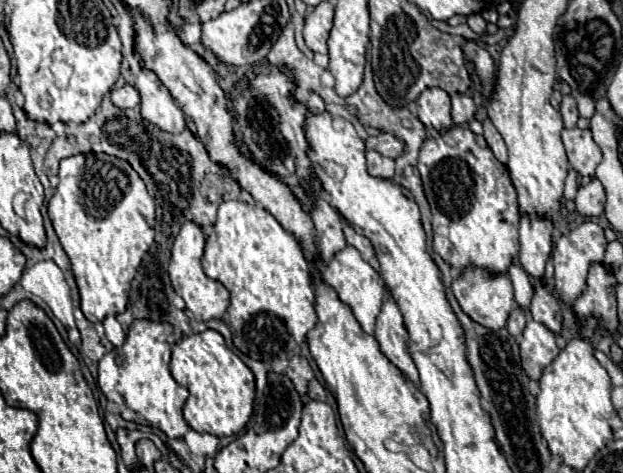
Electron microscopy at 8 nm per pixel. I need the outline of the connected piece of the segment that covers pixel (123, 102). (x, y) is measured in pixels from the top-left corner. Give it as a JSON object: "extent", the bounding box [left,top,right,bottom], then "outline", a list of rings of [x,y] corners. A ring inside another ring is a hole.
{"extent":[111,85,139,109],"outline":[[[123,85],[121,89],[113,89],[113,91],[111,91],[111,101],[113,101],[113,105],[119,107],[119,109],[137,107],[137,105],[139,105],[139,93],[137,93],[135,87],[131,87],[131,85]]]}

